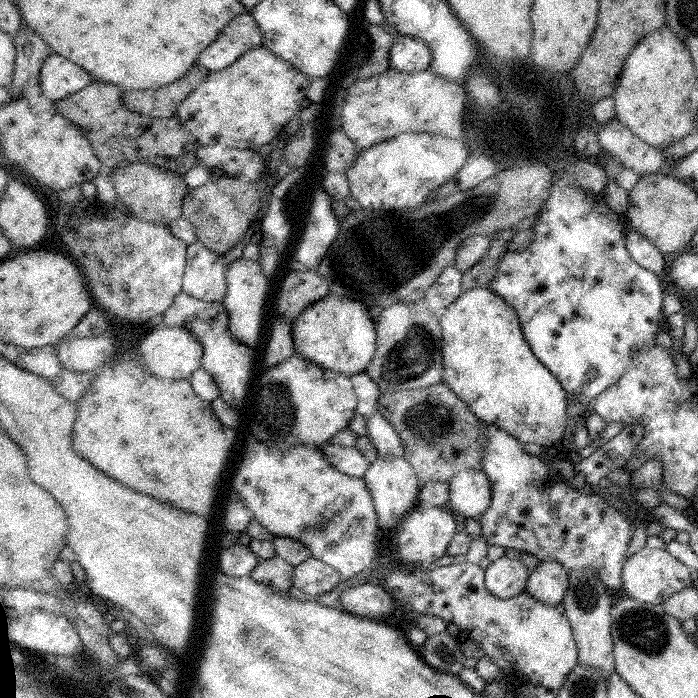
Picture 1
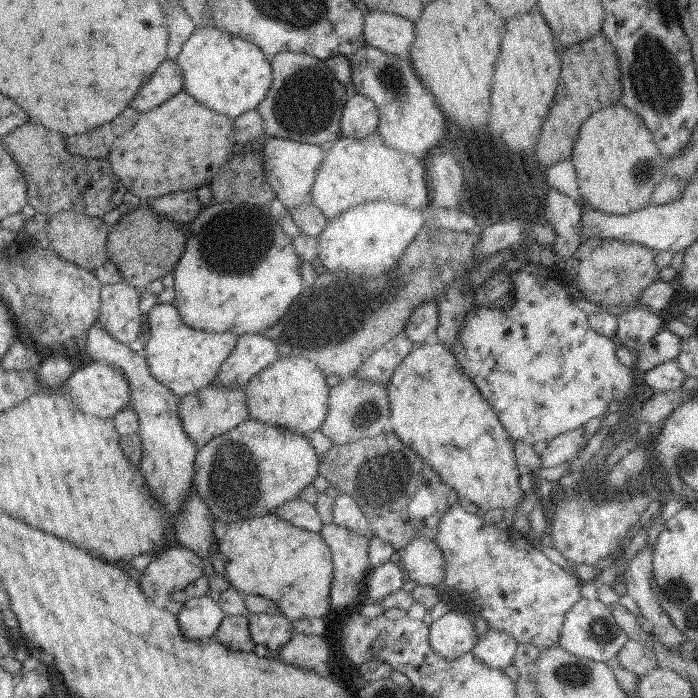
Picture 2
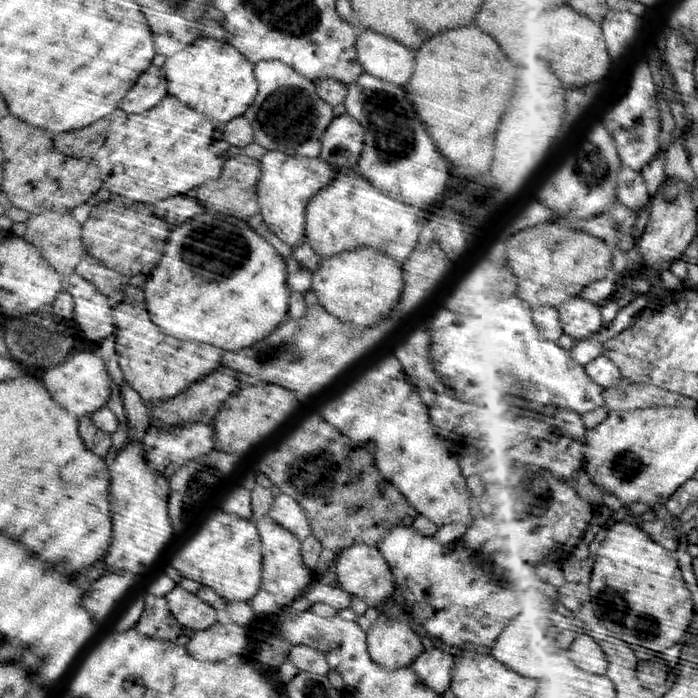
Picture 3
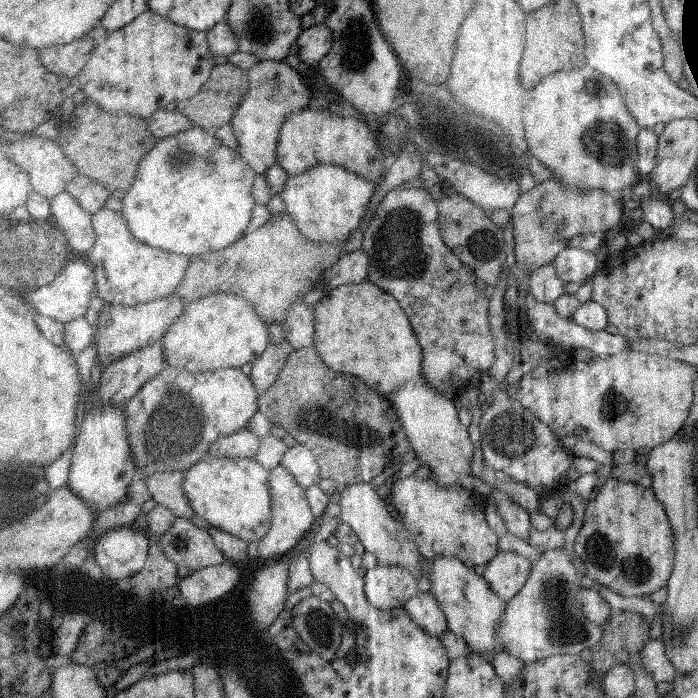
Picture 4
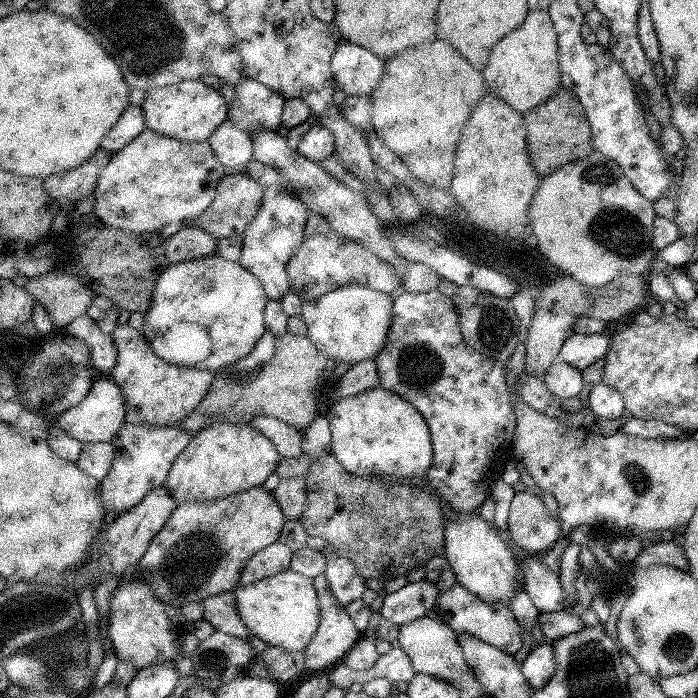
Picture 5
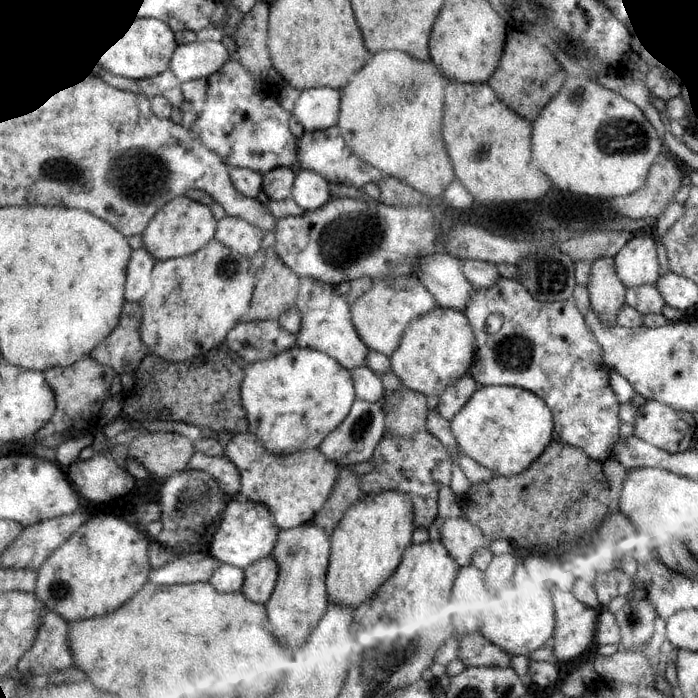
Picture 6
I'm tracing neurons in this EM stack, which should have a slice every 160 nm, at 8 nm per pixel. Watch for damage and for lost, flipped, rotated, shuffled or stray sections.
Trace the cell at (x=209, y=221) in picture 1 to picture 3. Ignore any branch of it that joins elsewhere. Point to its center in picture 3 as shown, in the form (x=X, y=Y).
(x=124, y=235)

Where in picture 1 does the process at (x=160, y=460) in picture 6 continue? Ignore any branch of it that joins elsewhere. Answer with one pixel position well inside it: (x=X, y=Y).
(x=151, y=194)

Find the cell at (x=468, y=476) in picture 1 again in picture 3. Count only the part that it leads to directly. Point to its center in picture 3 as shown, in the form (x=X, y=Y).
(x=364, y=571)

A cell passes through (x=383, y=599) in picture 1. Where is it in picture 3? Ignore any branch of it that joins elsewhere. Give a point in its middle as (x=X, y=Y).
(x=224, y=642)

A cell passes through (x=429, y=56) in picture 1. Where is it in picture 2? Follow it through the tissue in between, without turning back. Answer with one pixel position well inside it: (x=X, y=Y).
(x=361, y=119)

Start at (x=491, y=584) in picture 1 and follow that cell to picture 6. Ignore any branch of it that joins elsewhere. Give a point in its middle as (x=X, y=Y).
(x=693, y=629)

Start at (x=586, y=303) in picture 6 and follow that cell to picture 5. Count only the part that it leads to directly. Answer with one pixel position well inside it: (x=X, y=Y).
(x=559, y=307)

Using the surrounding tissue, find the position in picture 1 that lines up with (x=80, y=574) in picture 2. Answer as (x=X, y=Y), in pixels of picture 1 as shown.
(x=170, y=535)

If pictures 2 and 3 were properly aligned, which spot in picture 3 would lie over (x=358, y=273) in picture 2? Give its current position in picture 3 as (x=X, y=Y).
(x=345, y=301)

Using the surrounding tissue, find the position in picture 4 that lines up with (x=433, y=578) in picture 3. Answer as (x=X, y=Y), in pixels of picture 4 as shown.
(x=425, y=509)

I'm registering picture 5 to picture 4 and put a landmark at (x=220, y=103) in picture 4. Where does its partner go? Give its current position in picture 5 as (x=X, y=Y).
(x=222, y=217)

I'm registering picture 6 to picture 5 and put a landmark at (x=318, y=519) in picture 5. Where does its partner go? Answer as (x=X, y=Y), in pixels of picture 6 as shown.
(x=485, y=529)

